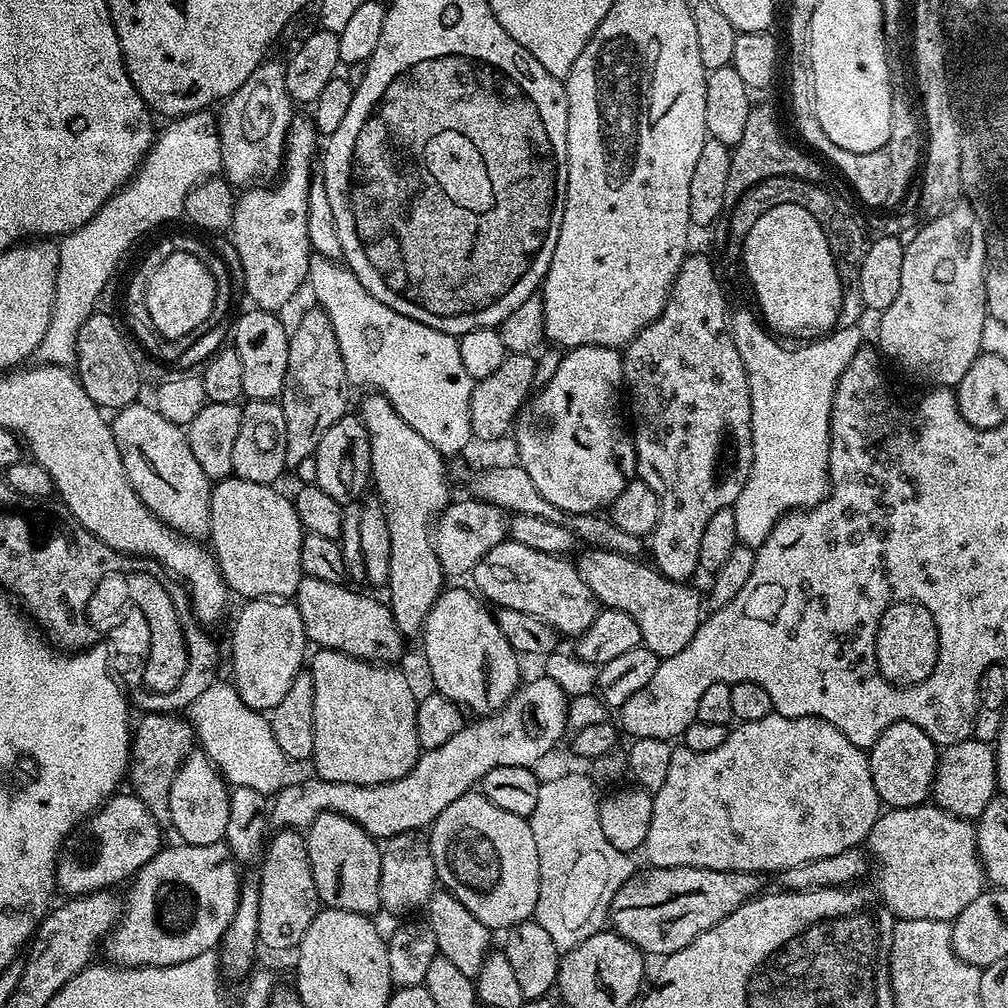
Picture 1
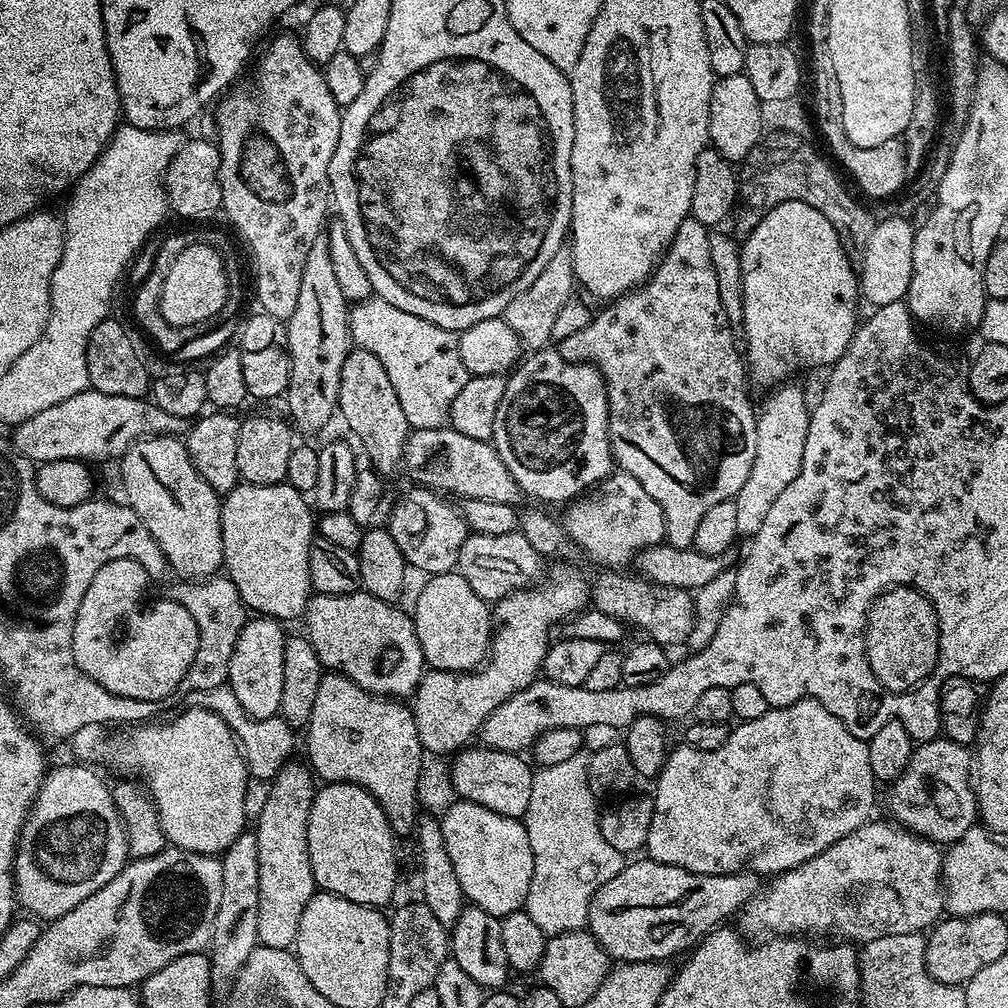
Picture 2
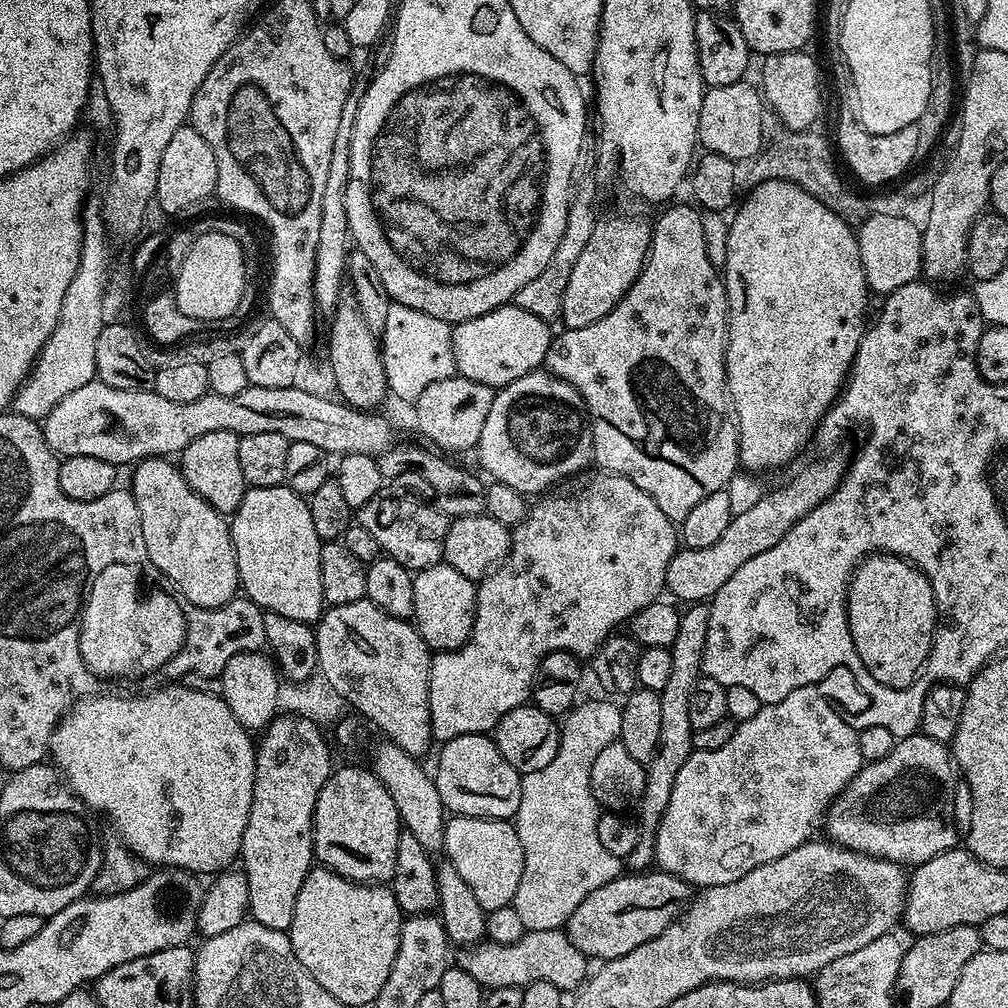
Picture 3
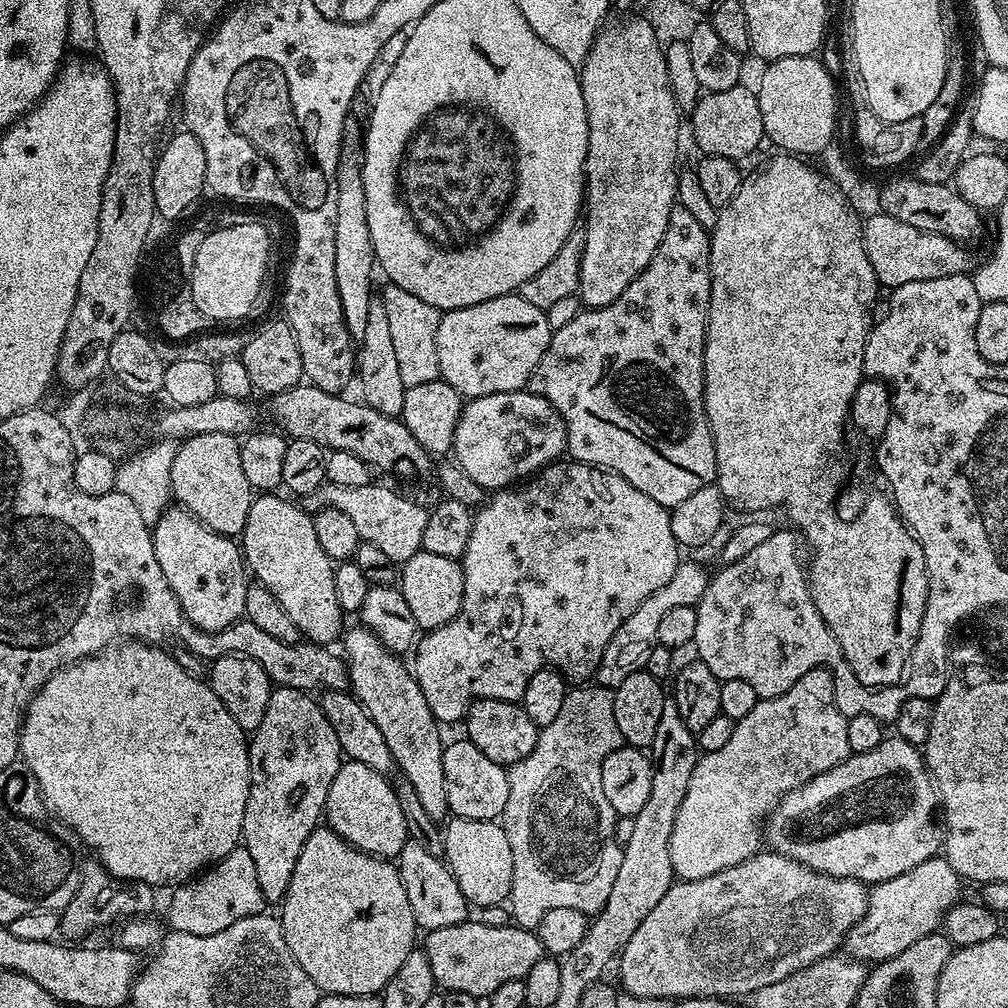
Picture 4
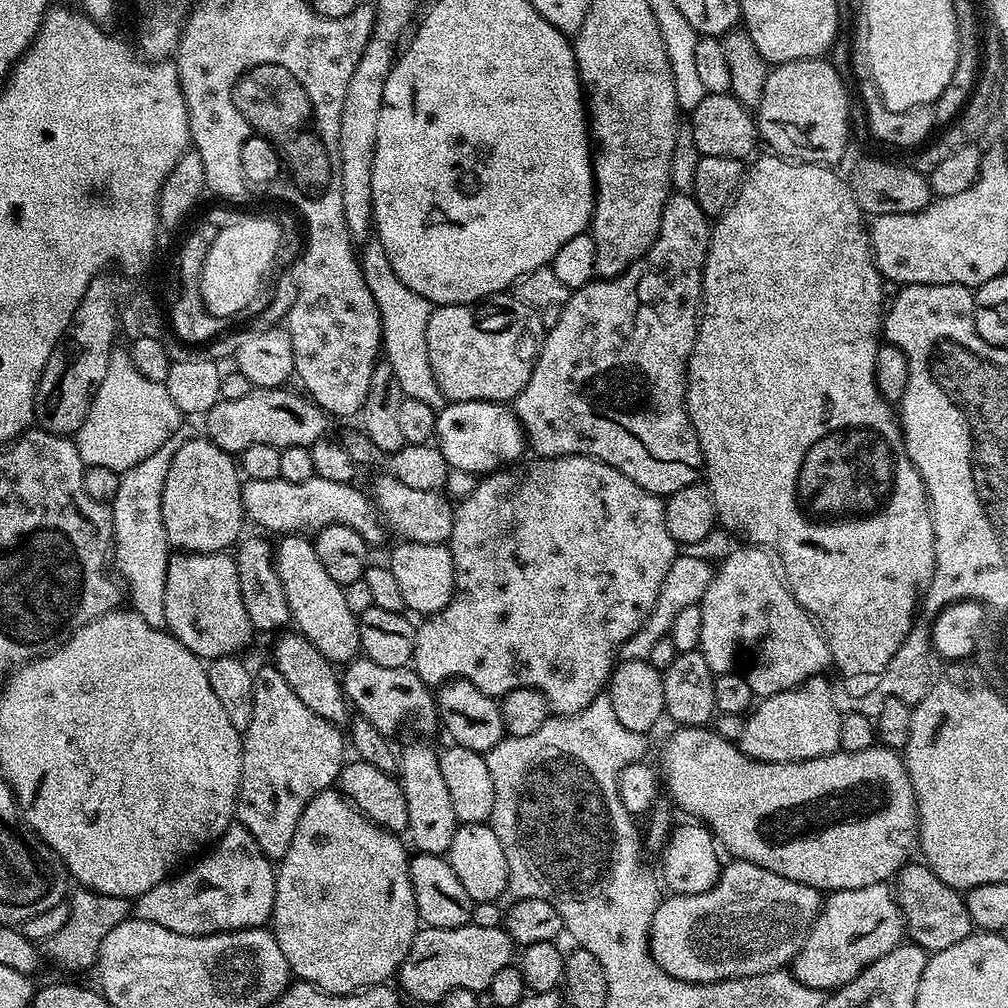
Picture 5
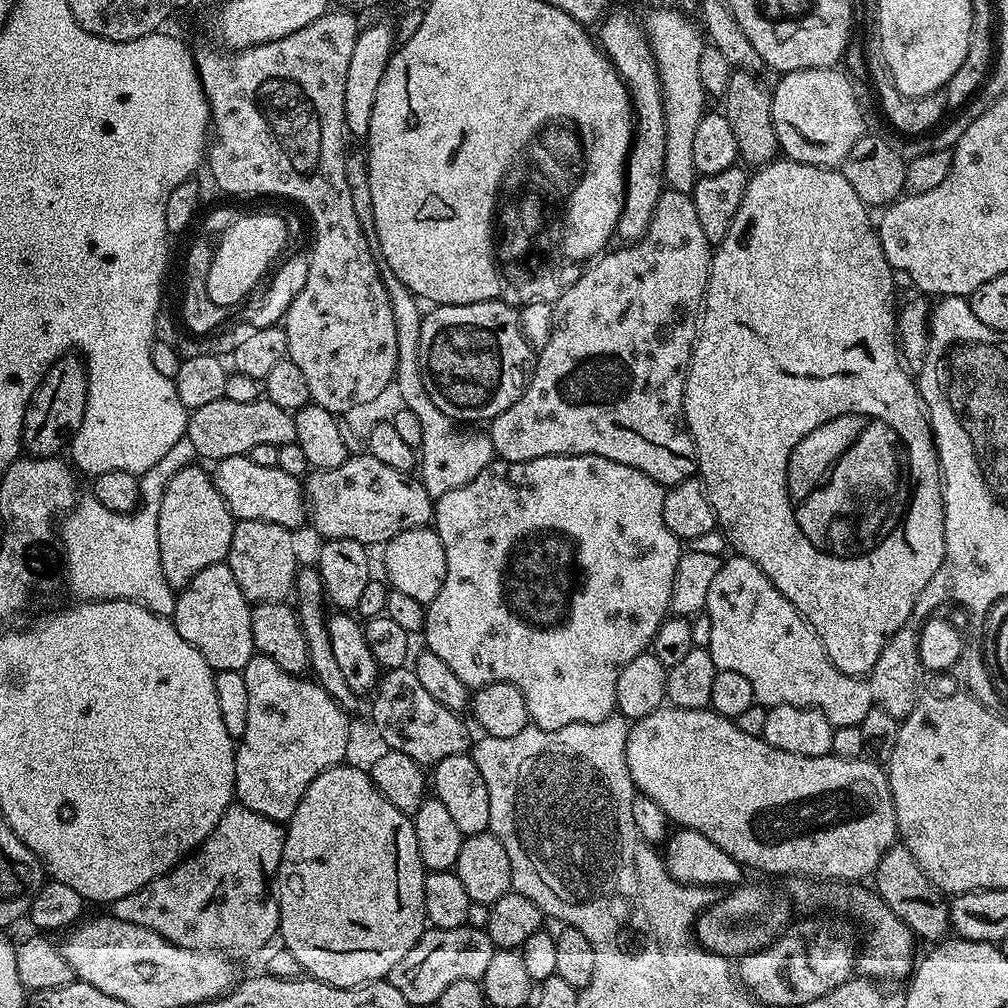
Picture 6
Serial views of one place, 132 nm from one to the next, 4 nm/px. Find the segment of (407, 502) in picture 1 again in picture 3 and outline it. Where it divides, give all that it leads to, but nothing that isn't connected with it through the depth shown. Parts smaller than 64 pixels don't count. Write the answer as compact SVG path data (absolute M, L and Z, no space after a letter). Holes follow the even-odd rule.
M351 294L341 295L336 308L330 313L330 319L332 326L328 330L326 363L334 370L339 399L349 408L379 409L385 403L389 391L377 333L366 326L366 318L362 318L362 310Z

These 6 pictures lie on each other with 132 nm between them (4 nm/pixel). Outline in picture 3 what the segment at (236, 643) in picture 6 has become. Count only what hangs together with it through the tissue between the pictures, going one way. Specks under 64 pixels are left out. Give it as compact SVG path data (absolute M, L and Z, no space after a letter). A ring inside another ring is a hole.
M152 456L139 461L131 472L130 491L136 499L138 518L142 518L148 564L156 567L193 608L217 608L233 600L240 588L240 575L225 513L194 494L171 459Z

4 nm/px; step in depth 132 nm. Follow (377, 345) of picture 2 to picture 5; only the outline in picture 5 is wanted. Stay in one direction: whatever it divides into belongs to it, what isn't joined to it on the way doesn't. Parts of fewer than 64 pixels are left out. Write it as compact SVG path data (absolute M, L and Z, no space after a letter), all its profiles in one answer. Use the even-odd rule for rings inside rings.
M378 238L363 241L358 259L364 281L366 286L370 286L370 294L374 294L380 315L382 356L390 370L394 370L398 386L407 398L418 398L418 402L426 402L426 406L437 410L443 408L446 401L438 382L434 382L434 372L430 370L430 356L426 350L426 326L434 305L422 298L422 294L414 294L414 290L410 290L410 286L394 274L394 266L390 266L390 258Z

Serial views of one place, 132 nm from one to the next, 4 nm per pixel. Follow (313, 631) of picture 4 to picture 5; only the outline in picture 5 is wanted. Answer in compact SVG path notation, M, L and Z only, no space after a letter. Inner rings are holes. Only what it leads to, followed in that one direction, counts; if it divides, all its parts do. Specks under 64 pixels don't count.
M307 536L279 537L280 545L274 548L276 569L282 578L282 590L286 590L286 602L290 606L291 623L295 631L304 636L322 655L331 660L333 665L347 666L361 655L360 621L346 606L346 594L343 587L330 573L316 553L315 543Z

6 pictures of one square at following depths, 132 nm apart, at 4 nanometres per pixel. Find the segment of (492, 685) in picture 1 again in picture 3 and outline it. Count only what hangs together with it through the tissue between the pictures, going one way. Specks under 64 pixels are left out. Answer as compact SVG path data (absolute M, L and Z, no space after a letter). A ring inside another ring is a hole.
M443 562L423 568L413 575L414 582L414 614L412 620L420 631L421 638L426 641L433 653L452 652L462 647L470 638L474 626L474 614L476 613L476 584L466 574L458 574L454 566Z

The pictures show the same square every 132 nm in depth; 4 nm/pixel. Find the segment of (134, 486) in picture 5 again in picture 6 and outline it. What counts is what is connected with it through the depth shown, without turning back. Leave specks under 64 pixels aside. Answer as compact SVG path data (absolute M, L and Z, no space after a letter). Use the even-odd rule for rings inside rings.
M186 438L174 442L169 452L139 477L140 506L135 512L106 510L106 506L90 494L79 497L76 507L63 517L58 528L58 540L64 543L68 584L76 598L84 602L135 600L142 602L155 616L171 618L176 609L177 593L166 582L166 574L162 574L162 558L158 554L158 510L168 480L174 478L178 469L196 459L194 442Z

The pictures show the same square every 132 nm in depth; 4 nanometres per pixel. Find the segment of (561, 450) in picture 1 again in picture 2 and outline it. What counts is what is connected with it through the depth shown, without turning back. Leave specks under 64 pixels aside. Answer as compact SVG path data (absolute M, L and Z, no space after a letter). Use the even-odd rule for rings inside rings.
M536 350L523 357L519 367L507 377L507 382L506 394L502 394L502 402L498 402L498 414L494 414L494 434L490 443L496 449L496 453L502 458L502 462L506 462L506 470L510 470L510 474L514 474L514 480L518 482L520 491L525 497L533 496L536 499L533 501L536 502L545 500L548 504L561 503L560 505L563 505L565 502L575 500L577 496L587 492L589 488L608 477L614 468L612 447L608 437L608 392L604 389L604 380L600 377L600 372L597 368L592 367L587 362L569 364L567 360L560 357L559 351L556 350Z

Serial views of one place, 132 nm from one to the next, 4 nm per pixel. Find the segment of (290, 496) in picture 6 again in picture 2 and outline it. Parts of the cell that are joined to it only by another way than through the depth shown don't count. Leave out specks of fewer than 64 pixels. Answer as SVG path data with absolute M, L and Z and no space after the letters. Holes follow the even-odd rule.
M423 486L413 489L409 496L402 497L393 506L392 513L388 516L386 527L390 538L398 542L398 550L402 550L404 563L409 569L416 571L417 568L418 571L424 572L425 577L453 571L458 562L458 550L462 550L462 542L466 542L470 535L468 524L461 516L459 507L443 495Z

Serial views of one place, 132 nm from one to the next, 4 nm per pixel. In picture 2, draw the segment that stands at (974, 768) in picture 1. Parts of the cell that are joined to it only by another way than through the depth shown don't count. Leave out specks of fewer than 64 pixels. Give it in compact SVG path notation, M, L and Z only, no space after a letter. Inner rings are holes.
M937 738L917 743L902 774L887 788L889 817L921 840L951 846L977 823L974 756L965 745L953 740Z

